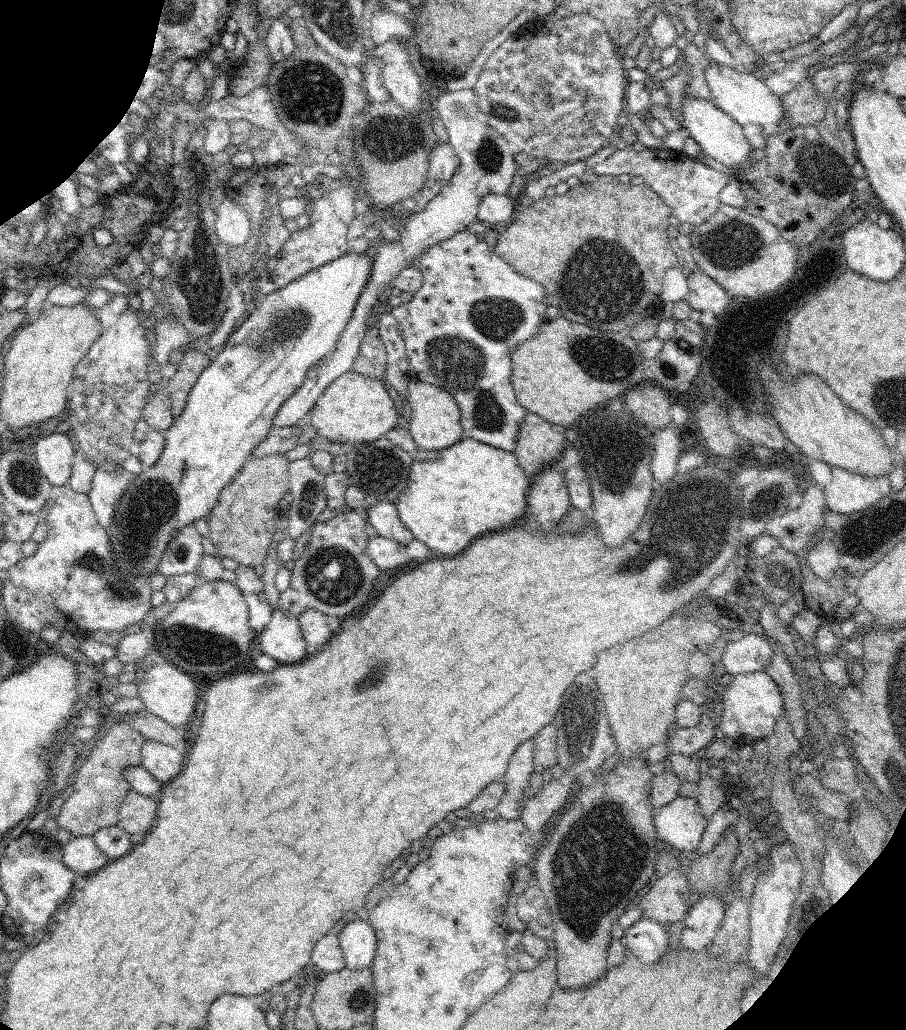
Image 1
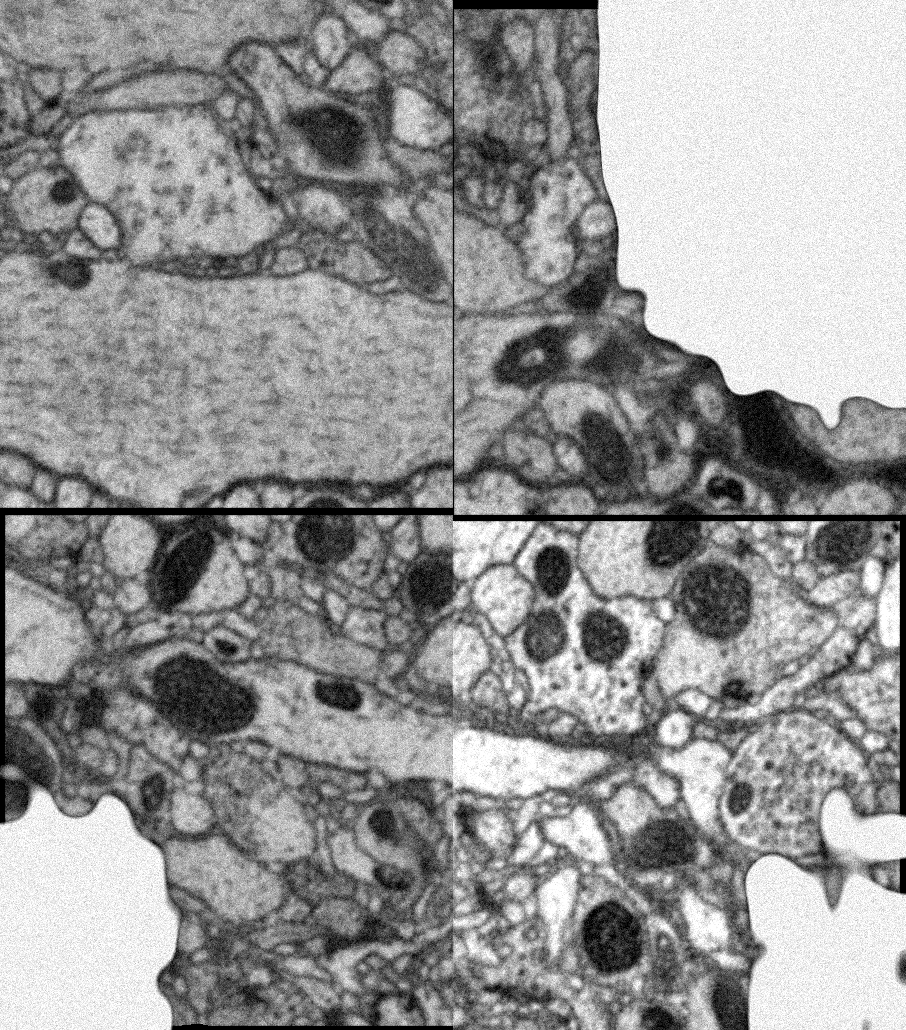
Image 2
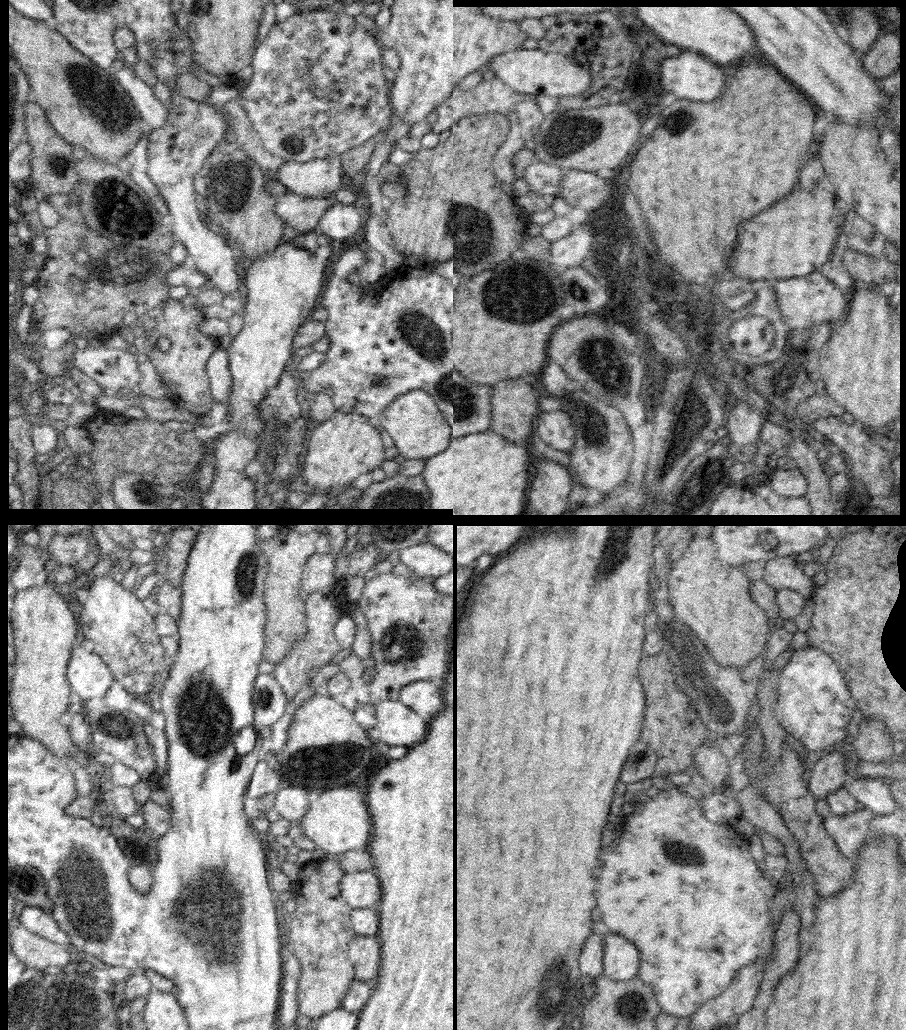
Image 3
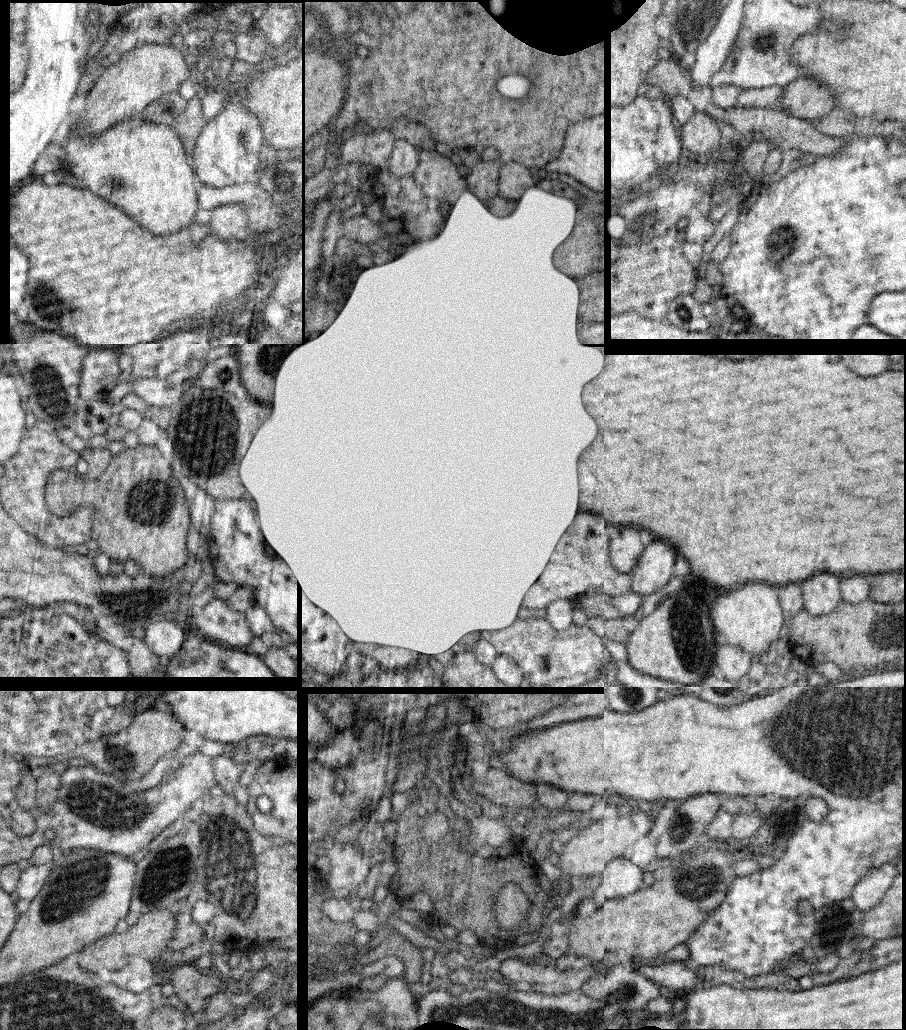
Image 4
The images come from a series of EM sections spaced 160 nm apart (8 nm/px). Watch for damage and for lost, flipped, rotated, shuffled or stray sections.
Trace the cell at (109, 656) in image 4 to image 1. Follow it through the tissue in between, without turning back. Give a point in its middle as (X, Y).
(487, 166)

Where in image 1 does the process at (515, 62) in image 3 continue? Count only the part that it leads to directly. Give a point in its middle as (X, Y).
(720, 137)

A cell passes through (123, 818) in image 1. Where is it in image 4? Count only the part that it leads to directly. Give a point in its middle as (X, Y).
(891, 587)

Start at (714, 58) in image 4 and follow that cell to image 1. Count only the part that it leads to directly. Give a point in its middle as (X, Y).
(647, 940)

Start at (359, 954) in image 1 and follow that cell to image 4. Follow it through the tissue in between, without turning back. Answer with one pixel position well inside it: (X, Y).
(890, 310)

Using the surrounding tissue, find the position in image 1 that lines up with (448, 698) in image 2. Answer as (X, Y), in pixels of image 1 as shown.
(327, 375)

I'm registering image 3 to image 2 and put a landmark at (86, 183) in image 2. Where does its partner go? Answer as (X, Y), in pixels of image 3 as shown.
(649, 974)

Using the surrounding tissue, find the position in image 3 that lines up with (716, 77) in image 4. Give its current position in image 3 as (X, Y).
(871, 809)

